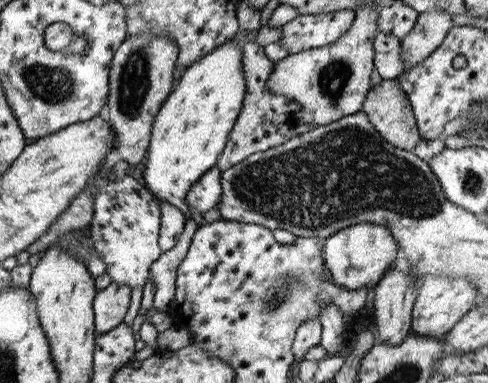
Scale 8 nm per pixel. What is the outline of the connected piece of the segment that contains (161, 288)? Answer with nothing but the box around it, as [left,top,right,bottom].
[148,218,197,313]

